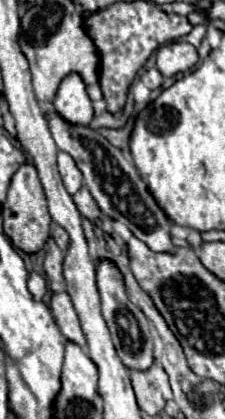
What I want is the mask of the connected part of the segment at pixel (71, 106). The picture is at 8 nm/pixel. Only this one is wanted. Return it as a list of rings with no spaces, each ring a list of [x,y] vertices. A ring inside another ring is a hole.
[[[70,74],[62,80],[54,100],[54,110],[70,124],[88,126],[92,122],[92,102],[88,98],[86,84],[78,74]]]

